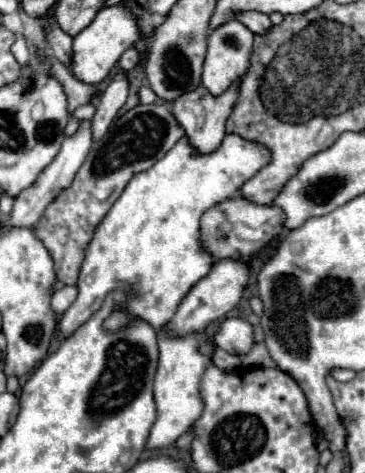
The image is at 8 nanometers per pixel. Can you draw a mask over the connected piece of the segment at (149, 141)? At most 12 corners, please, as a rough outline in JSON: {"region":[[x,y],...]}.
{"region":[[137,104],[111,124],[35,226],[57,280],[77,282],[129,180],[185,130]]}

